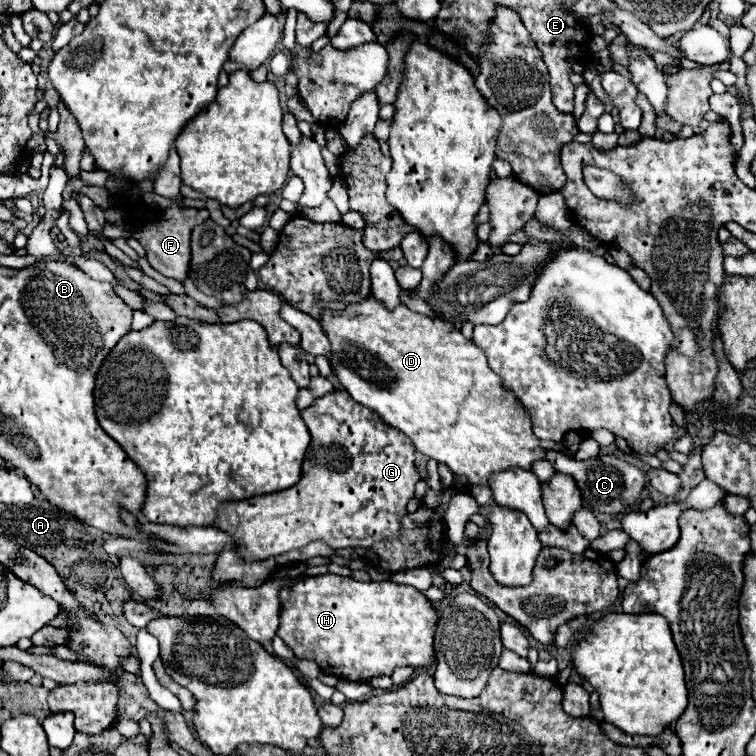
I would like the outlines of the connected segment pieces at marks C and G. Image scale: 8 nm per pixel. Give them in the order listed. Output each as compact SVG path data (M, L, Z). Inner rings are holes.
M547 452L547 460L553 464L553 468L561 474L567 474L575 480L577 488L581 490L583 502L593 510L593 512L601 512L601 514L625 514L629 512L639 500L641 494L645 490L647 484L647 476L643 470L639 470L637 466L629 464L623 458L617 456L597 456L597 458L589 458L589 460L571 460L561 452Z
M333 390L317 398L309 408L301 410L301 416L311 432L311 446L303 464L303 478L285 492L239 500L233 504L221 504L217 528L233 532L237 536L239 552L245 552L249 560L277 556L295 548L303 548L309 542L321 540L333 550L347 546L371 548L375 542L393 542L401 536L401 522L407 514L405 506L415 494L419 480L415 470L413 442L397 428L391 428L373 410L357 404L349 392Z

